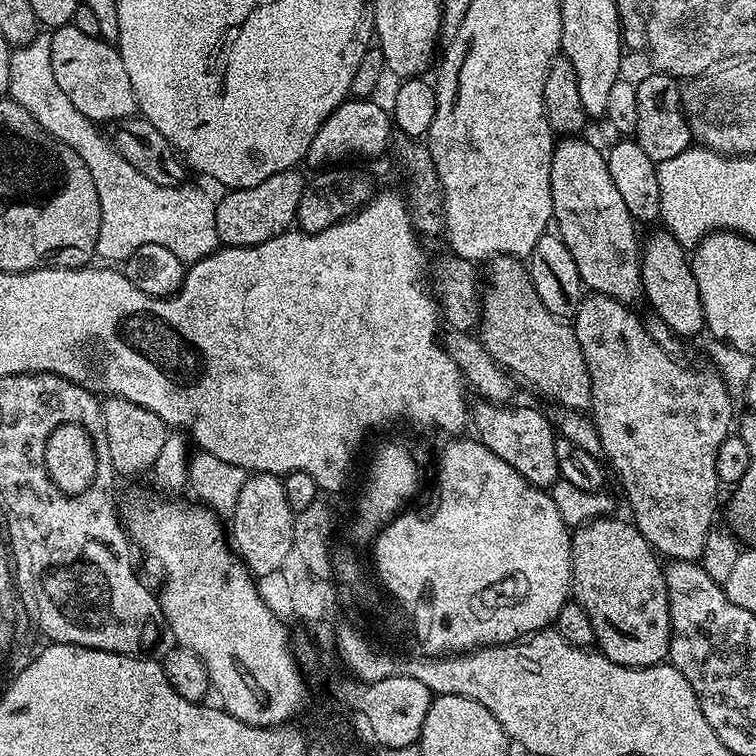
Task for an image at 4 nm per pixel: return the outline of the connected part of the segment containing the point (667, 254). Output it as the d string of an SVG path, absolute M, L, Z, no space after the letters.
M659 230L642 244L639 253L641 286L647 307L656 312L673 336L689 338L705 331L702 298L698 294L698 282L694 282L689 253L666 230Z

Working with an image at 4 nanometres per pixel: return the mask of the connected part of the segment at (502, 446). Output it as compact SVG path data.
M477 403L471 405L470 424L471 427L476 427L475 435L486 446L486 450L494 450L494 454L498 454L498 458L502 458L506 466L514 466L514 470L518 470L518 474L522 474L522 478L526 478L526 482L530 482L535 488L551 489L552 483L560 479L558 457L554 455L554 442L558 438L558 432L553 421L551 424L536 408L510 408L511 406L501 406L499 403Z

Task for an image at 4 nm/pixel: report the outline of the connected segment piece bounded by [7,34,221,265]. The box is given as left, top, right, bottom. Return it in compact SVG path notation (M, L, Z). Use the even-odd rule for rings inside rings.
M38 34L29 44L11 49L7 95L30 112L30 118L38 122L47 136L65 144L78 154L78 158L82 158L82 162L86 162L86 170L90 170L90 178L94 178L94 190L98 190L100 207L96 256L104 262L123 262L138 250L138 246L153 244L174 250L185 265L190 265L221 247L218 230L214 226L216 200L200 188L191 188L191 183L185 182L179 188L158 186L158 182L150 182L146 174L134 170L134 166L118 154L111 139L98 132L97 125L86 119L78 106L62 94L58 81L54 79L54 66L50 66L51 41L51 35Z

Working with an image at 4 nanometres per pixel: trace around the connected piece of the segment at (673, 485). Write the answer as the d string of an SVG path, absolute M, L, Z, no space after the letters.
M597 294L585 295L584 301L580 303L580 309L576 311L574 317L574 327L576 337L578 338L578 346L582 346L582 354L584 361L588 367L588 373L592 379L592 403L590 405L590 419L596 425L596 433L600 439L600 451L612 463L614 471L620 475L620 484L624 487L624 492L628 495L628 504L632 507L631 519L641 534L646 538L646 542L650 542L650 546L655 548L661 557L673 560L691 560L699 561L703 553L703 547L706 544L706 538L709 531L714 528L712 519L716 516L716 495L722 491L722 485L718 474L716 473L716 455L718 454L718 445L730 435L731 426L734 424L734 416L732 420L732 398L733 393L724 383L720 373L716 370L700 368L684 368L681 361L670 358L670 354L666 354L662 350L662 346L658 346L650 338L650 334L644 329L644 324L639 315L634 312L627 304L615 300L610 296Z

